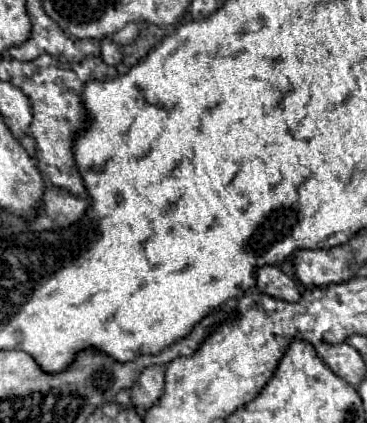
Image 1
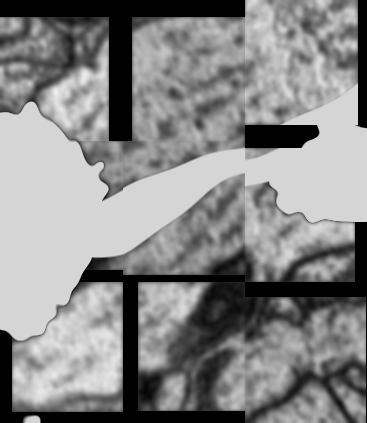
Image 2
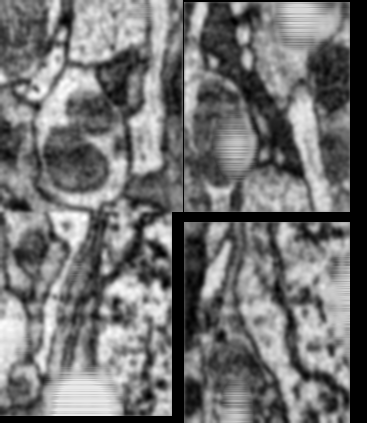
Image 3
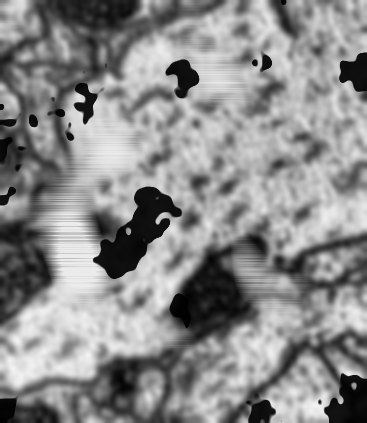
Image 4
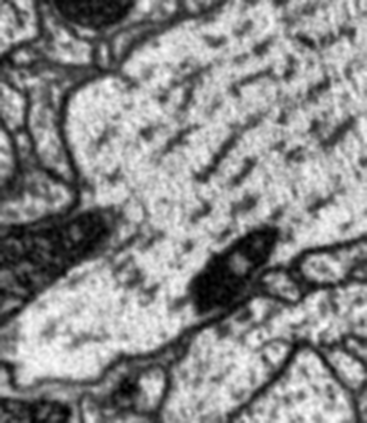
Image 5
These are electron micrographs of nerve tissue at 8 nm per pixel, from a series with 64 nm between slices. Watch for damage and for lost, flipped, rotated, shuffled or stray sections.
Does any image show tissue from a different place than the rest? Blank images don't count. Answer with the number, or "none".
3

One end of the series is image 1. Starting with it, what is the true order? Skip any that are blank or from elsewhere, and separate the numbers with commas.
1, 5, 4, 2

